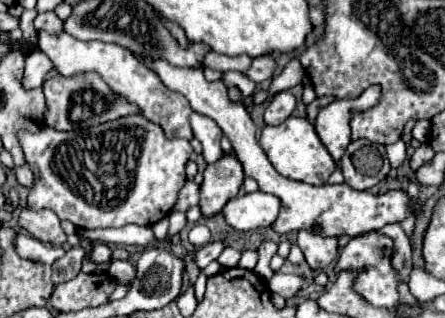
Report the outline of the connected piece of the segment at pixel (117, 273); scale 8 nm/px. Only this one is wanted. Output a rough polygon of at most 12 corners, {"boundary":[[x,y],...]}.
{"boundary":[[113,261],[109,277],[115,285],[129,285],[135,269],[127,261]]}

